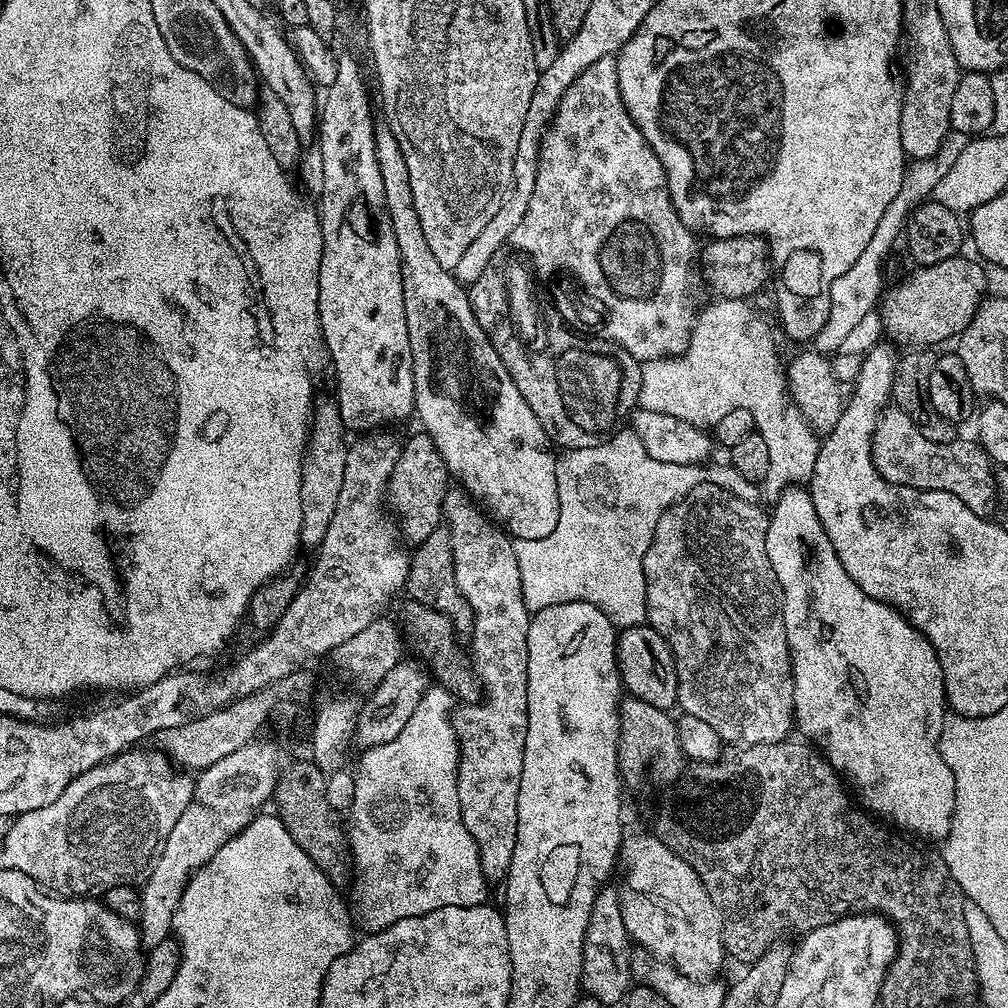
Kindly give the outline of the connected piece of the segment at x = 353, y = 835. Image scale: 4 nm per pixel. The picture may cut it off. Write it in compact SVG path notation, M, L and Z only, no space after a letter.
M443 690L425 692L402 734L390 742L367 749L356 768L348 820L346 816L346 839L356 912L367 931L380 931L402 918L421 916L447 904L478 906L485 903L486 881L478 858L478 846L474 838L470 838L470 830L466 830L458 806L456 771L460 743L452 725L453 711L454 697L450 693Z

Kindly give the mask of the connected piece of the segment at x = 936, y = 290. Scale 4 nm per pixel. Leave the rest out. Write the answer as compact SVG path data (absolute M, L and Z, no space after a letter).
M967 255L951 256L942 262L913 267L913 272L905 280L900 280L892 289L885 291L882 296L884 306L884 332L889 341L904 346L936 346L943 340L951 341L959 337L962 330L974 318L980 301L985 299L988 288L988 276L984 273L985 265L979 259L967 260Z

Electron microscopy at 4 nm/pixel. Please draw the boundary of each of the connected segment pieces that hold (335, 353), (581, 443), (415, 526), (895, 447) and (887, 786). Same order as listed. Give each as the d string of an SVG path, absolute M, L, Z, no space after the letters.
M341 55L338 60L338 74L332 85L322 96L322 109L318 114L318 144L320 140L320 204L318 215L322 230L322 262L318 270L318 318L320 319L320 335L323 345L332 358L332 368L336 371L336 396L334 402L340 411L340 417L345 429L380 430L392 426L395 420L404 420L413 415L414 402L414 366L410 354L410 334L406 330L406 306L402 302L402 266L398 254L398 242L394 242L394 226L390 222L390 214L386 210L386 190L382 190L382 174L378 170L378 154L374 154L374 115L372 116L374 100L368 97L368 84L360 73L360 68L348 56Z
M610 364L608 372L612 372L608 396L600 396L600 400L584 400L584 416L552 416L552 412L548 412L548 417L544 416L544 408L556 408L556 404L564 404L564 400L532 400L529 404L534 414L540 412L537 418L541 425L553 427L551 439L559 447L561 444L564 448L572 449L564 453L561 451L556 461L560 503L558 526L554 526L553 532L546 534L546 538L517 543L515 549L518 574L522 580L522 594L529 613L566 602L590 602L590 606L598 606L598 610L602 610L602 614L606 614L606 618L610 618L610 622L617 629L623 630L632 625L643 624L648 618L644 559L646 550L652 545L658 518L670 505L681 500L695 484L705 479L705 469L699 464L662 462L659 456L653 456L644 447L638 434L630 430L617 431L599 440L596 432L602 434L602 430L606 430L611 433L613 428L610 427L610 420L618 420L612 412L618 374L616 368Z
M416 430L408 441L406 439L403 441L400 457L394 462L394 470L390 474L386 489L387 507L394 516L396 511L395 519L398 521L399 535L409 545L417 546L428 538L432 531L441 527L443 498L449 489L448 467L446 462L442 462L438 446L434 446L427 432Z
M888 406L881 411L872 435L872 461L886 482L919 488L922 492L954 494L954 498L970 510L981 514L993 511L996 499L994 465L979 443L963 438L945 444L930 442L901 408Z
M793 486L787 488L785 492L781 492L776 497L771 508L768 516L768 529L766 530L766 558L770 558L770 566L774 570L776 581L780 587L780 605L784 615L788 653L792 659L792 681L794 682L792 711L798 732L800 728L801 733L799 732L799 735L805 741L815 745L820 755L827 760L828 765L851 785L854 792L854 787L856 787L857 793L855 792L855 795L858 800L858 795L860 795L861 801L859 800L859 803L869 813L875 814L877 817L885 816L885 818L880 818L887 821L889 825L897 824L898 827L913 832L913 834L908 833L913 837L929 836L936 842L943 841L950 830L952 815L954 814L954 774L950 774L950 766L946 766L940 753L940 735L946 719L946 697L944 695L942 666L936 656L934 646L904 617L904 613L878 598L870 598L870 594L866 594L862 590L862 586L858 586L858 582L854 582L854 578L850 578L850 574L846 574L846 566L842 566L838 554L834 554L834 546L830 542L830 538L826 538L826 534L822 530L822 522L818 522L818 510L814 510L814 502L807 487Z

